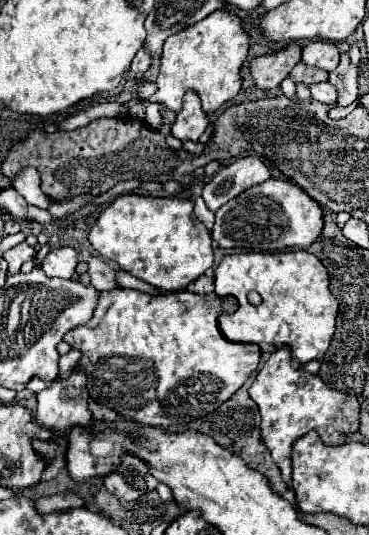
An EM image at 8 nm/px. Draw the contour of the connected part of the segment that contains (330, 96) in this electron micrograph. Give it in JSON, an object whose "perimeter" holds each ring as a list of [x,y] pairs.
{"perimeter":[[[321,82],[321,84],[313,84],[311,86],[311,96],[323,104],[335,104],[337,100],[337,90],[335,86],[331,86],[329,82]]]}

